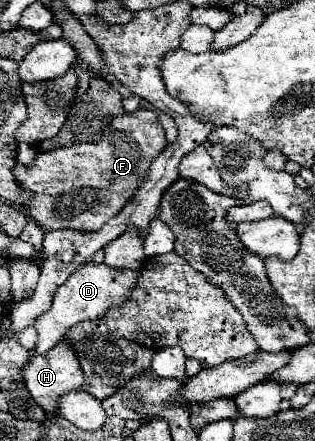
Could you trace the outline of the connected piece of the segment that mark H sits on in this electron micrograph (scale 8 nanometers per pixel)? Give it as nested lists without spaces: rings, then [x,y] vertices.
[[[59,342],[55,348],[51,348],[51,352],[41,354],[41,356],[31,356],[23,368],[23,382],[25,388],[29,390],[29,394],[33,396],[33,400],[45,410],[51,412],[51,408],[55,408],[55,400],[59,396],[63,396],[63,392],[71,392],[71,390],[79,390],[83,384],[83,372],[79,368],[79,360],[75,360],[75,352],[71,352],[71,346],[67,342]]]

